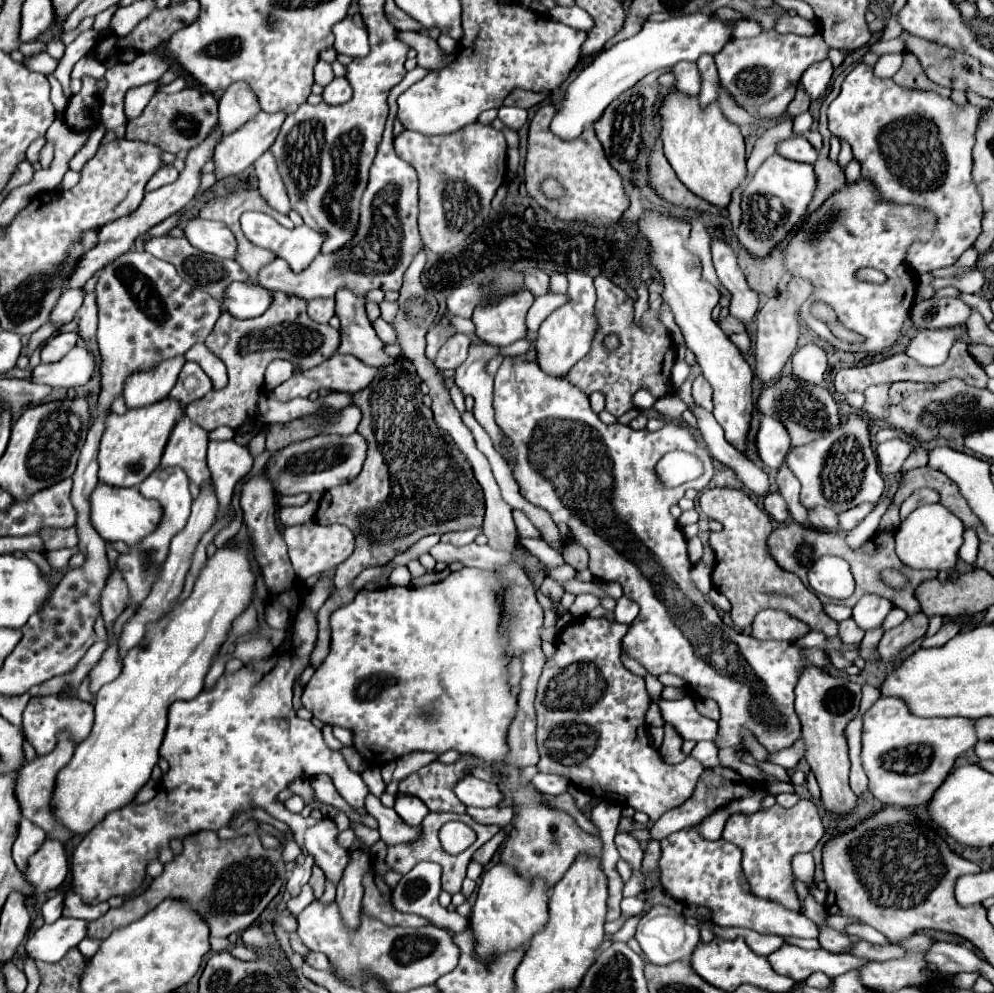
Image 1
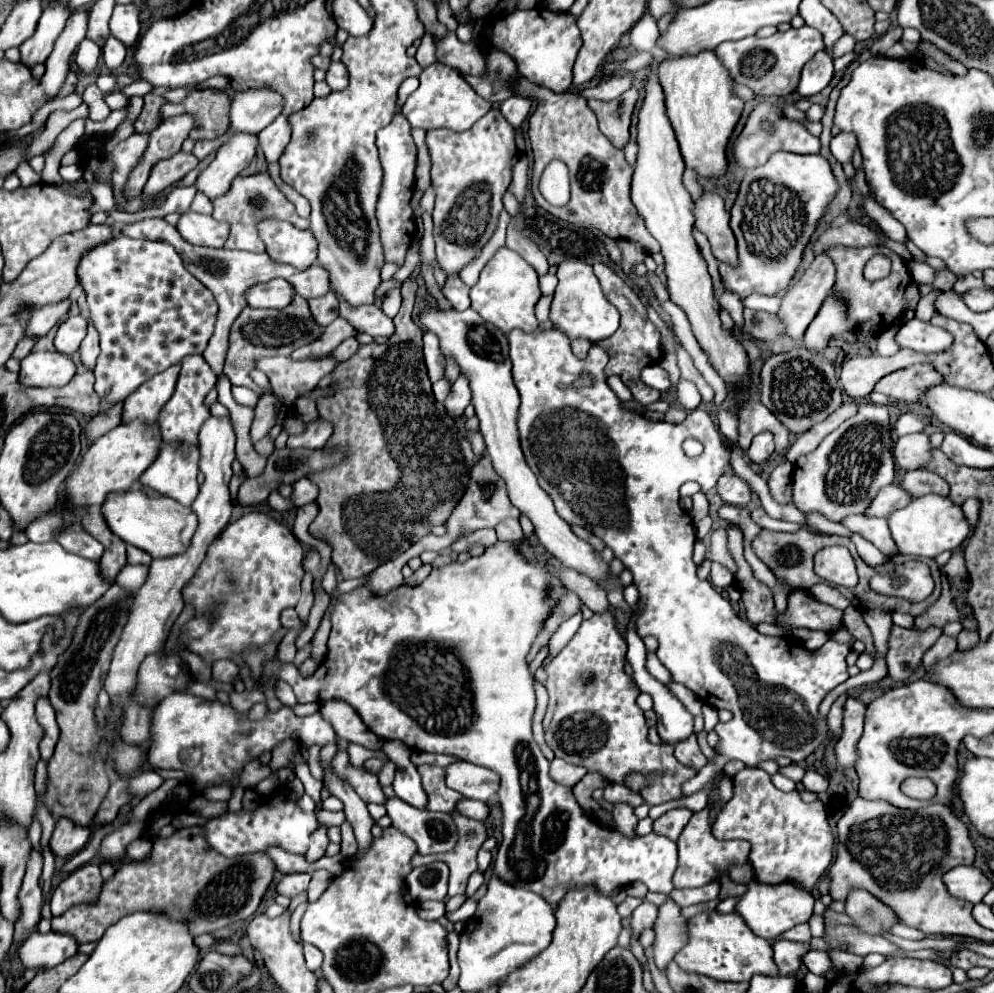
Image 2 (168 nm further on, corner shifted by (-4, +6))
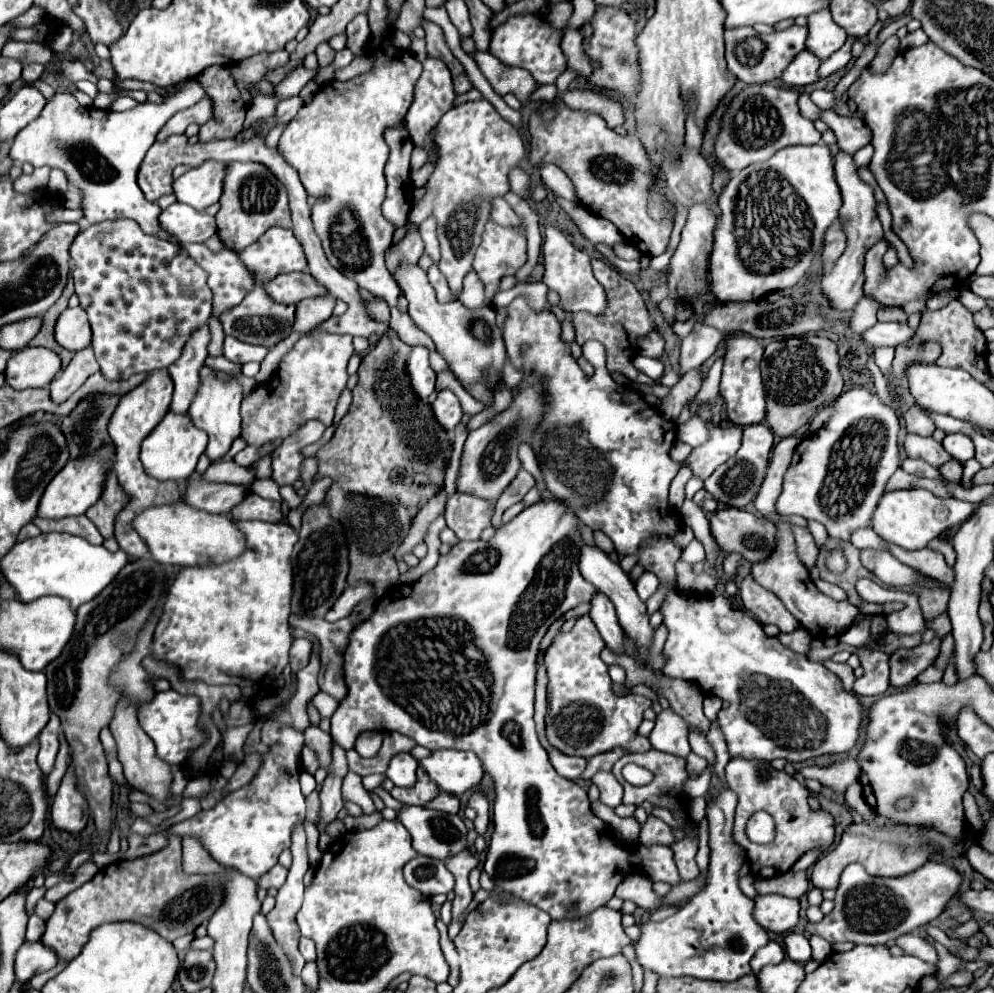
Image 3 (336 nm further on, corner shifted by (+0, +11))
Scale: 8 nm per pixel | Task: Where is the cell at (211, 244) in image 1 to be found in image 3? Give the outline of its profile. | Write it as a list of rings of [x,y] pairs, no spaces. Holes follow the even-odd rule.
[[[175,202],[167,210],[159,214],[159,226],[163,232],[167,232],[171,238],[175,238],[181,244],[191,242],[205,242],[217,232],[215,218],[197,212],[195,208]]]

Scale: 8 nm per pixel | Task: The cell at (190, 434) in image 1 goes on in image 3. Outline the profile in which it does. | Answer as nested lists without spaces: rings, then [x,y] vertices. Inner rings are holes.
[[[205,324],[205,328],[195,328],[195,332],[191,334],[191,340],[187,340],[181,358],[169,366],[169,374],[171,380],[175,382],[175,392],[173,392],[173,402],[171,402],[171,410],[173,412],[187,412],[193,396],[201,384],[199,378],[199,368],[203,366],[205,358],[207,358],[207,346],[211,342],[211,334],[209,334],[209,326]]]

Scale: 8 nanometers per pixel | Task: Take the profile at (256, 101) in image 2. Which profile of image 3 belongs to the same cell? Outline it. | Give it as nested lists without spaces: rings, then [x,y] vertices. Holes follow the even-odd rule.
[[[297,66],[293,72],[289,72],[289,74],[281,80],[281,84],[277,84],[277,86],[273,88],[273,92],[279,96],[279,100],[285,100],[285,98],[289,98],[289,96],[295,96],[295,94],[299,94],[299,90],[301,90],[315,74],[317,74],[317,70],[309,70],[309,68],[305,68],[305,66]]]

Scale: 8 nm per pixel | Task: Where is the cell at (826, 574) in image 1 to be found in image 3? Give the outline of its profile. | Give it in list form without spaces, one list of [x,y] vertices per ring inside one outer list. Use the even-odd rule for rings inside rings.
[[[833,550],[833,552],[829,554],[829,558],[827,558],[827,566],[829,566],[831,572],[843,572],[845,566],[847,566],[843,552],[841,552],[841,550]]]

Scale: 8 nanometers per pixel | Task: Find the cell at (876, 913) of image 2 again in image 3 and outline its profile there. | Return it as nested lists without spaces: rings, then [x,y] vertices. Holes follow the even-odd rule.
[[[927,862],[907,876],[881,878],[865,872],[861,864],[849,864],[837,886],[837,904],[819,924],[807,924],[809,934],[819,934],[827,942],[855,942],[855,944],[887,944],[917,926],[935,920],[951,896],[957,894],[961,874],[943,862]]]

